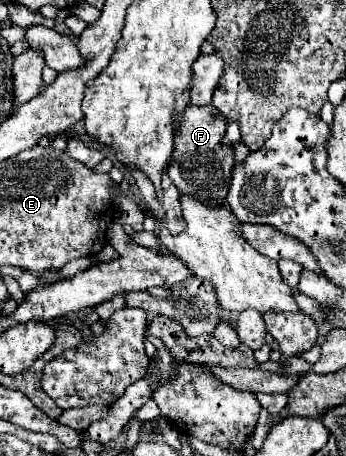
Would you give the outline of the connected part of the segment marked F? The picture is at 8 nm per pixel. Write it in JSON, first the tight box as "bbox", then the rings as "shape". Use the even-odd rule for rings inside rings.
{"bbox":[168,105,234,207],"shape":[[[212,105],[186,107],[182,115],[182,125],[174,137],[174,153],[168,169],[168,175],[178,187],[180,195],[190,195],[198,201],[204,201],[210,207],[226,205],[226,191],[230,187],[230,173],[234,169],[234,147],[222,143],[224,131],[226,131],[226,119],[216,107]],[[192,167],[206,167],[206,169],[192,169]]]}

